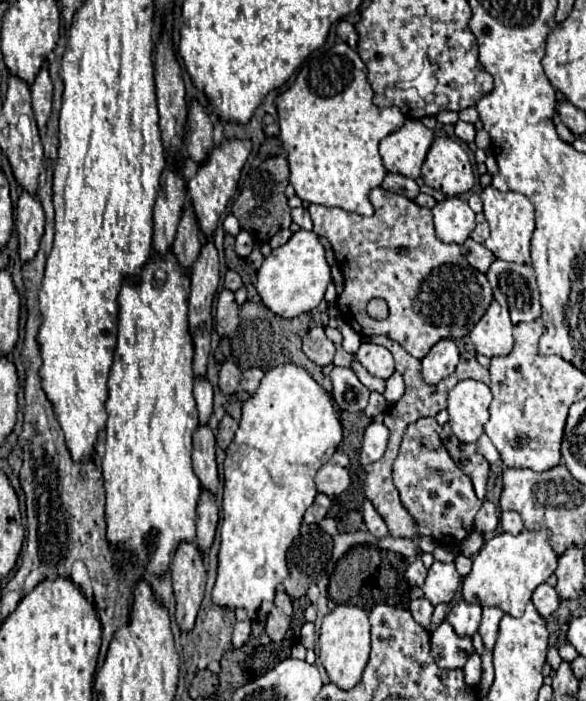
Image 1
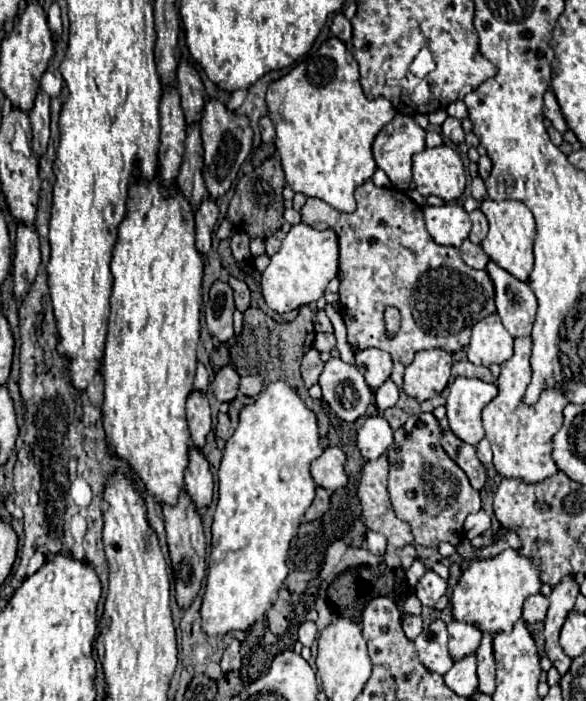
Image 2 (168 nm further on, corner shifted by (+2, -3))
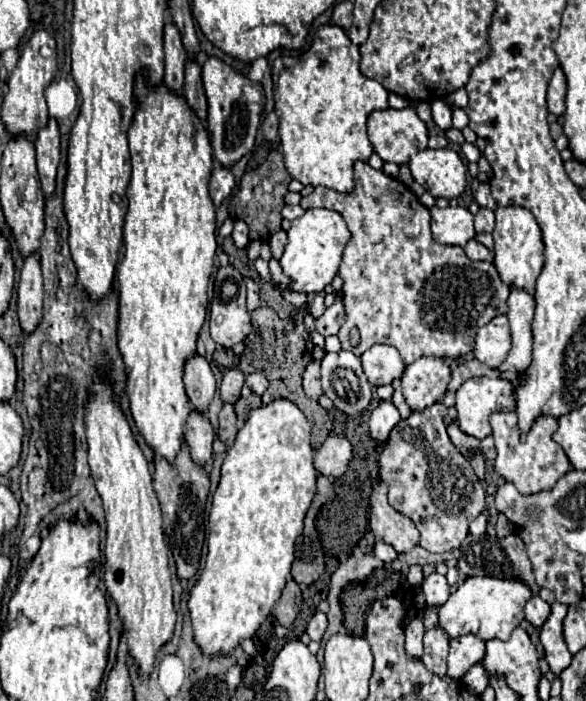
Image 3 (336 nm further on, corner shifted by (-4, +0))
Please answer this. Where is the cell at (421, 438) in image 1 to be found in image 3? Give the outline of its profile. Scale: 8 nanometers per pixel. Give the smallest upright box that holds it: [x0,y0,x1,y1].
[379,401,485,553]

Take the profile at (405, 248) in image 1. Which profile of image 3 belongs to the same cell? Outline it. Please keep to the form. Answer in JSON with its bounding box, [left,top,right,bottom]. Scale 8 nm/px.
[301,161,509,365]

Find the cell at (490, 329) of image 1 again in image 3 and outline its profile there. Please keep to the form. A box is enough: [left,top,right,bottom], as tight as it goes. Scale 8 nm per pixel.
[475,315,511,367]

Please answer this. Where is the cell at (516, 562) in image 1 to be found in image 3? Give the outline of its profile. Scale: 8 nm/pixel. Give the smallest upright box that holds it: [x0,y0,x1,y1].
[439,577,533,641]

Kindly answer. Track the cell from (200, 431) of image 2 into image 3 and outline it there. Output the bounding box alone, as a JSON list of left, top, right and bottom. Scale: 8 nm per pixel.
[183,353,215,411]

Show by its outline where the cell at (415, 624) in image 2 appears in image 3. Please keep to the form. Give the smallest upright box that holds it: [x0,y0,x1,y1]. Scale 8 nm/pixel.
[405,617,423,659]

